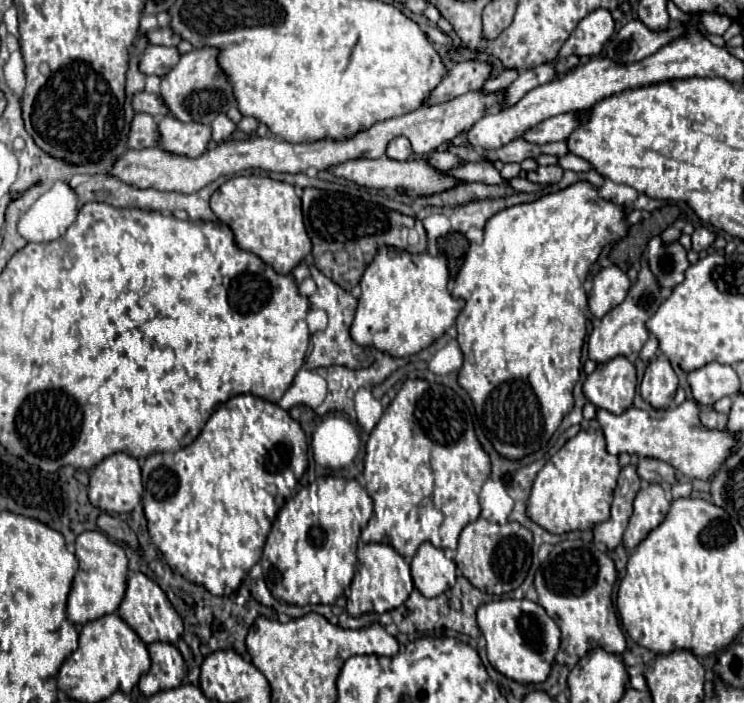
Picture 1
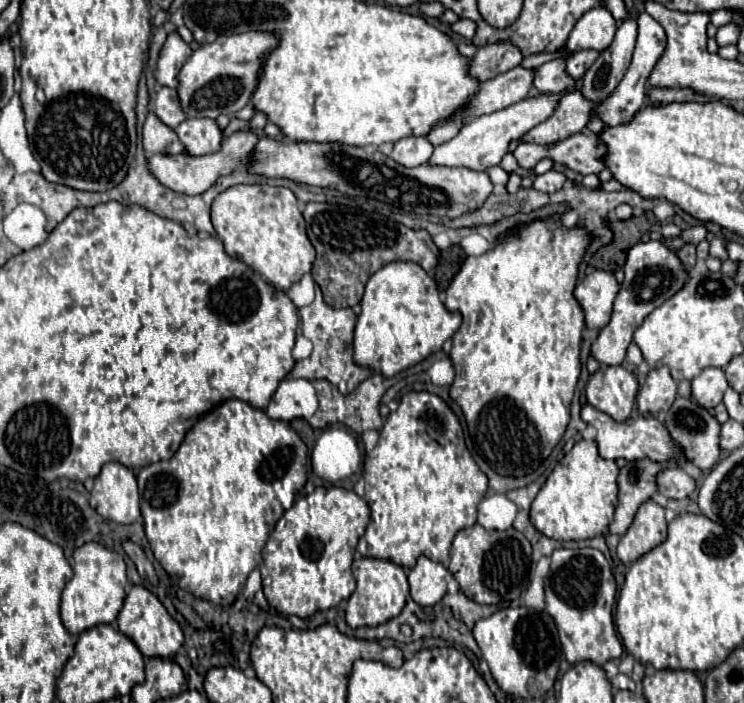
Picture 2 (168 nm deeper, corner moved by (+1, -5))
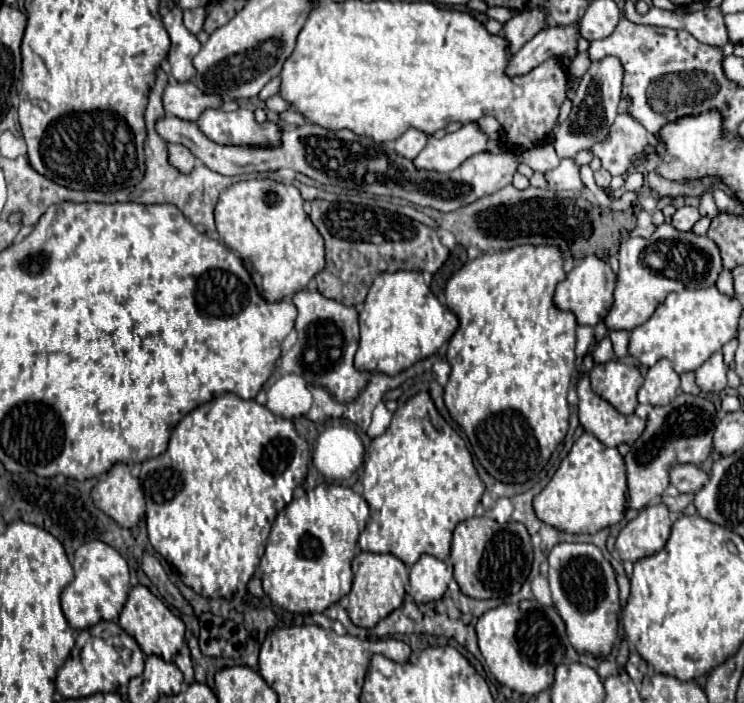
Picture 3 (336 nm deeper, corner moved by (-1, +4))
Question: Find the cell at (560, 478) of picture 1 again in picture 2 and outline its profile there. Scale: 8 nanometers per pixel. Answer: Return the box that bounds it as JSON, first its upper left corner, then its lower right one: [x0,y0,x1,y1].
[530,441,618,541]

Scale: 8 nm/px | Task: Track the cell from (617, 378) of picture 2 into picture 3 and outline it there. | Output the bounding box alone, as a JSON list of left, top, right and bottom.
[590,360,642,414]

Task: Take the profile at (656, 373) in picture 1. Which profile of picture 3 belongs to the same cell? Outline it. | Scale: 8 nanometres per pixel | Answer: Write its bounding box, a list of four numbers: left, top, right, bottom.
[638,358,680,406]

